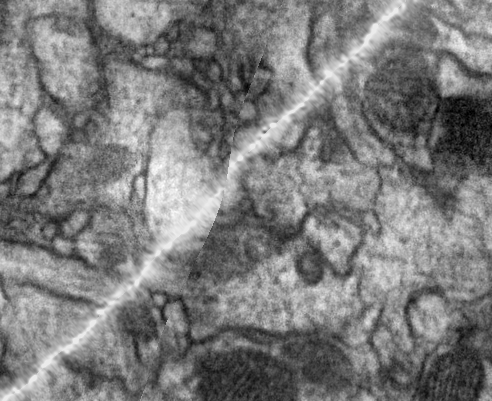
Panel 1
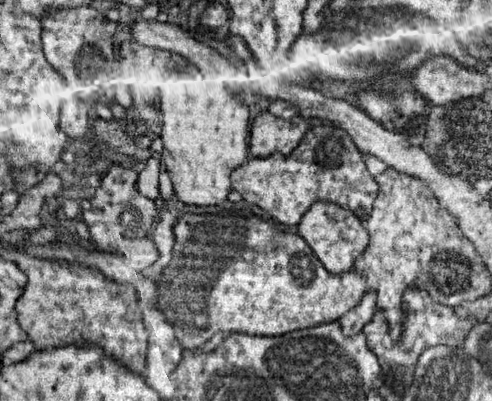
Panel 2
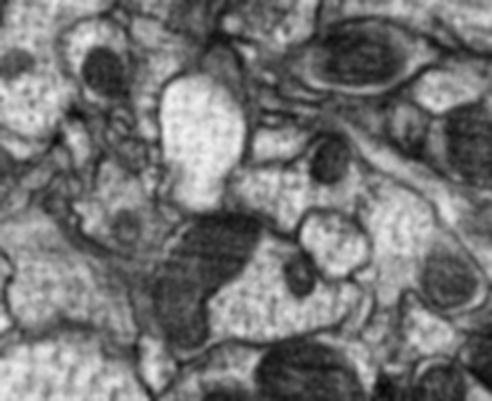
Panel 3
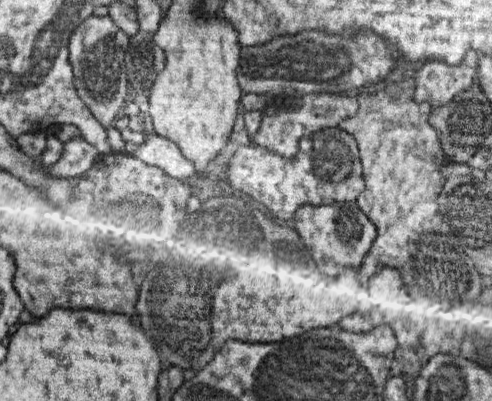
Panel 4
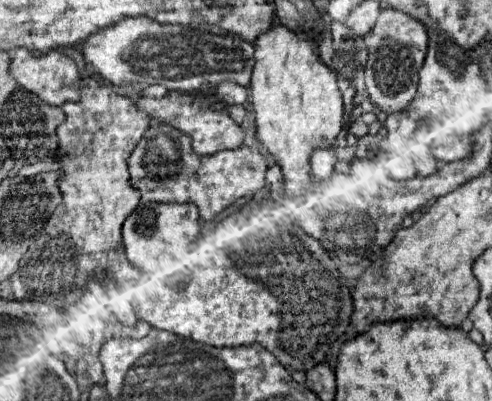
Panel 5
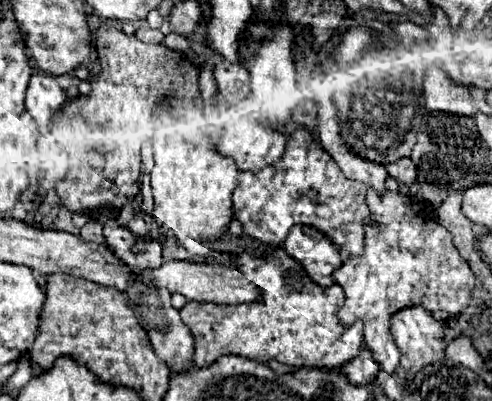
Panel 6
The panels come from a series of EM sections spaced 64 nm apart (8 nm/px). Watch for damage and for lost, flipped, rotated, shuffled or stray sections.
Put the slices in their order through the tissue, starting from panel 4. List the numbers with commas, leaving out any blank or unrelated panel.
4, 5, 3, 2, 1, 6

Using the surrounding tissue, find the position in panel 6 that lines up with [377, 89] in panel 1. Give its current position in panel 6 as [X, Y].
[361, 97]

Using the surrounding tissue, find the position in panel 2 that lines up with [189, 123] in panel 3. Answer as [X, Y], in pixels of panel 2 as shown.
[192, 111]

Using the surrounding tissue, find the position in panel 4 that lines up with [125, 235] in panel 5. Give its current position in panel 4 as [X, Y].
[366, 239]

